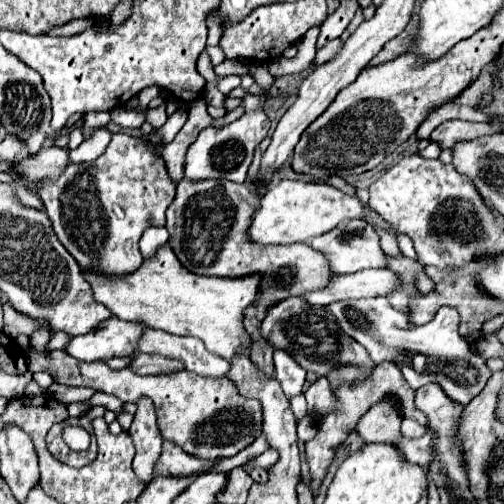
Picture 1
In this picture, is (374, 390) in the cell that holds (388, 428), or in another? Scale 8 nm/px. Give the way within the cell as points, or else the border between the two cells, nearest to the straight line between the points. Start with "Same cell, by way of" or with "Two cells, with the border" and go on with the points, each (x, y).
Two cells, with the border (356, 431), (357, 423), (363, 418), (363, 415), (368, 413), (368, 410), (374, 404), (381, 402), (381, 399), (384, 398), (398, 400), (404, 418)

